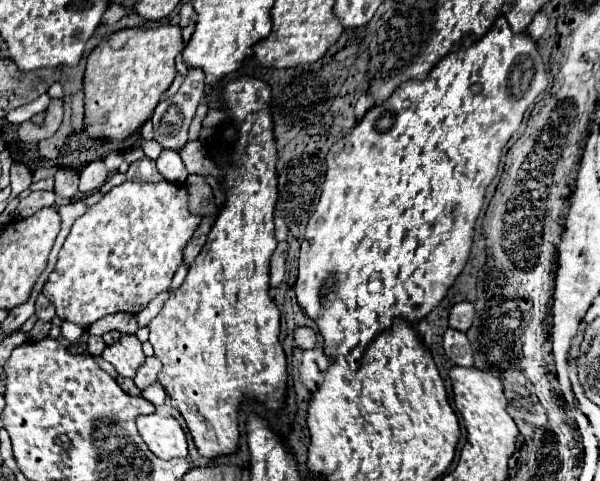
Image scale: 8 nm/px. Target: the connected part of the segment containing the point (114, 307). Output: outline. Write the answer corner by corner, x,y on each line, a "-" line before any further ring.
165,179
157,183
125,181
113,187
99,203
89,207
71,227
69,237
59,253
55,271
49,275
43,295
57,307
63,321
89,327
97,319
111,313
139,313
159,293
167,291
177,267
183,261
183,249
193,237
201,215
189,211
189,191
185,185
175,185

